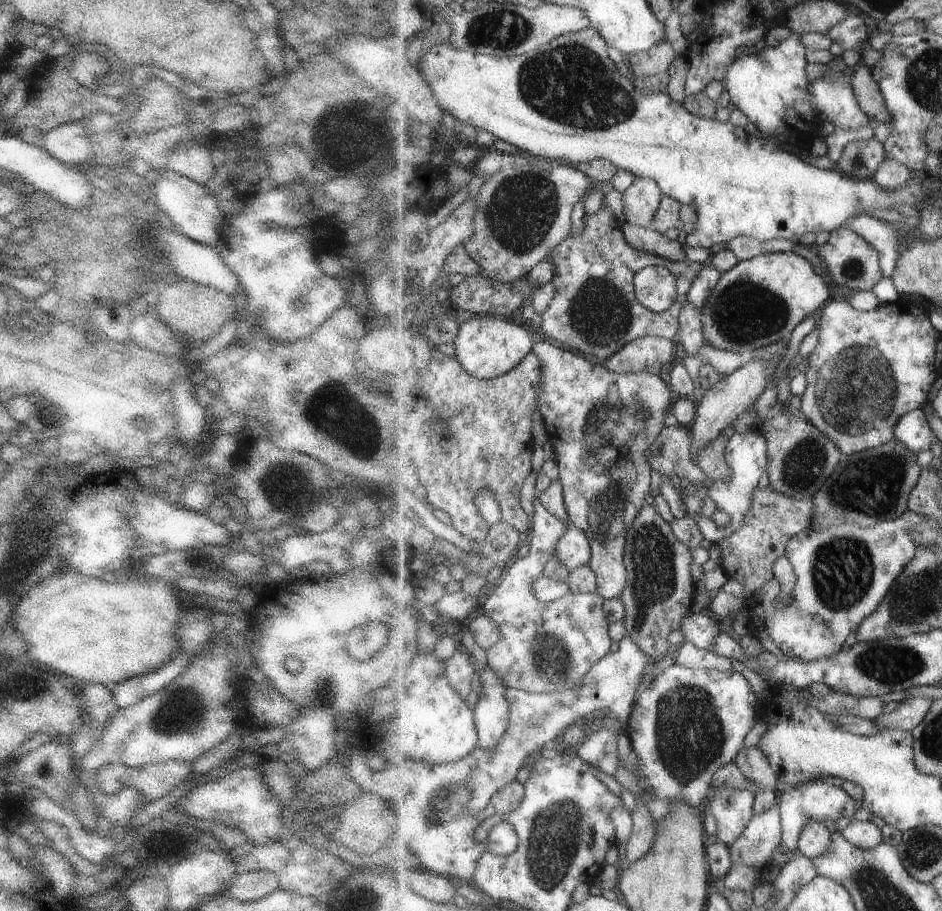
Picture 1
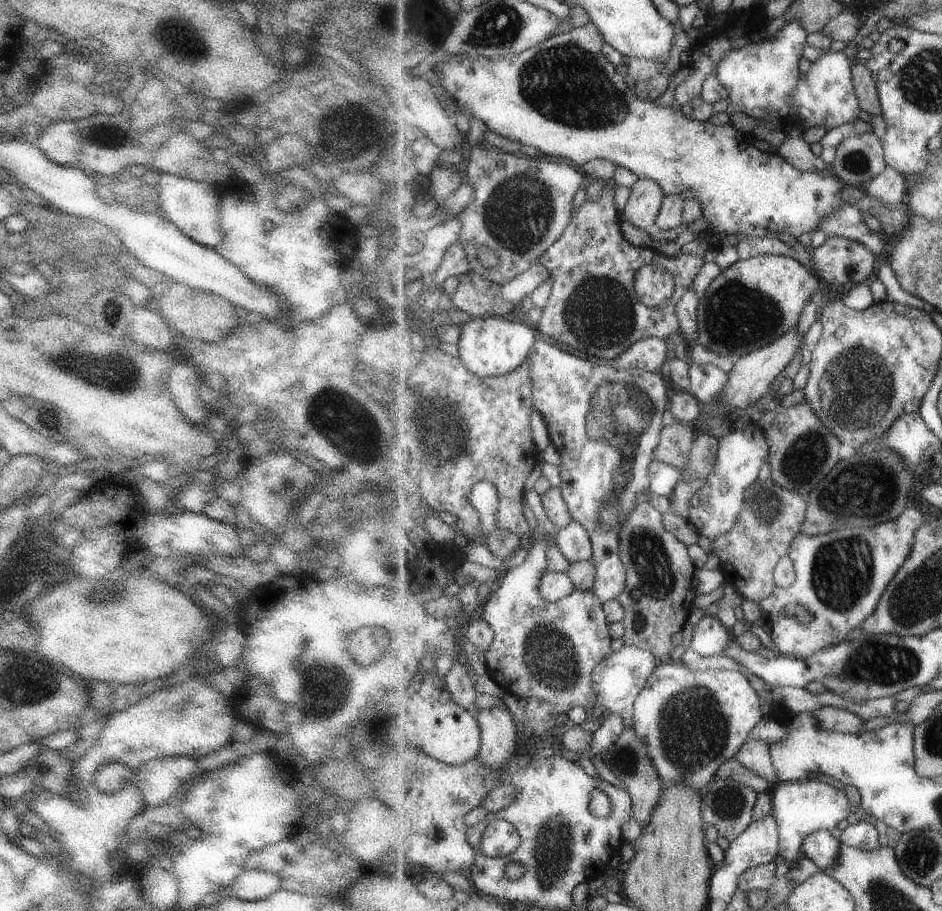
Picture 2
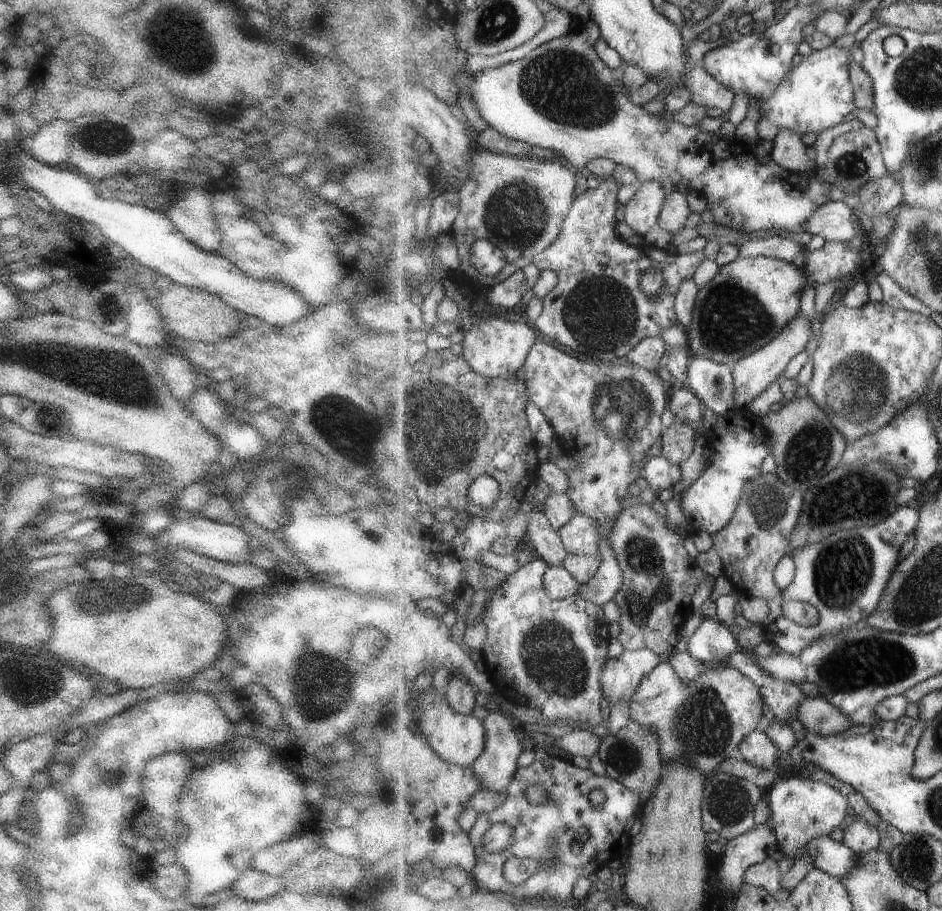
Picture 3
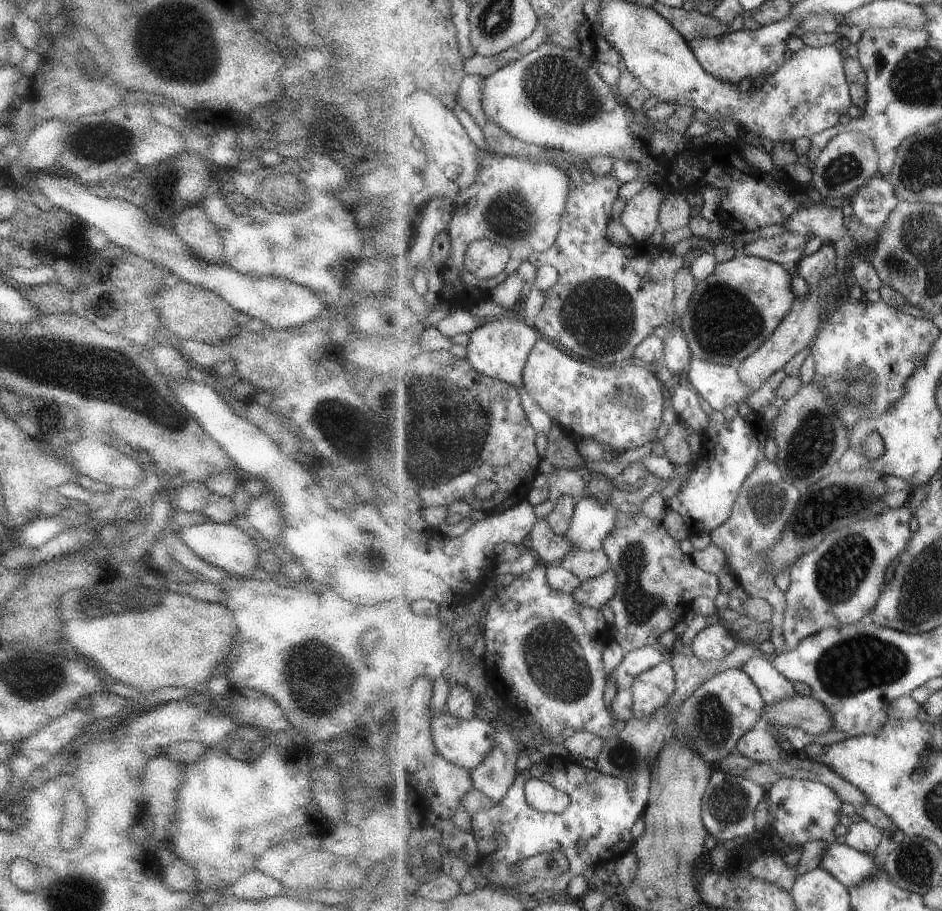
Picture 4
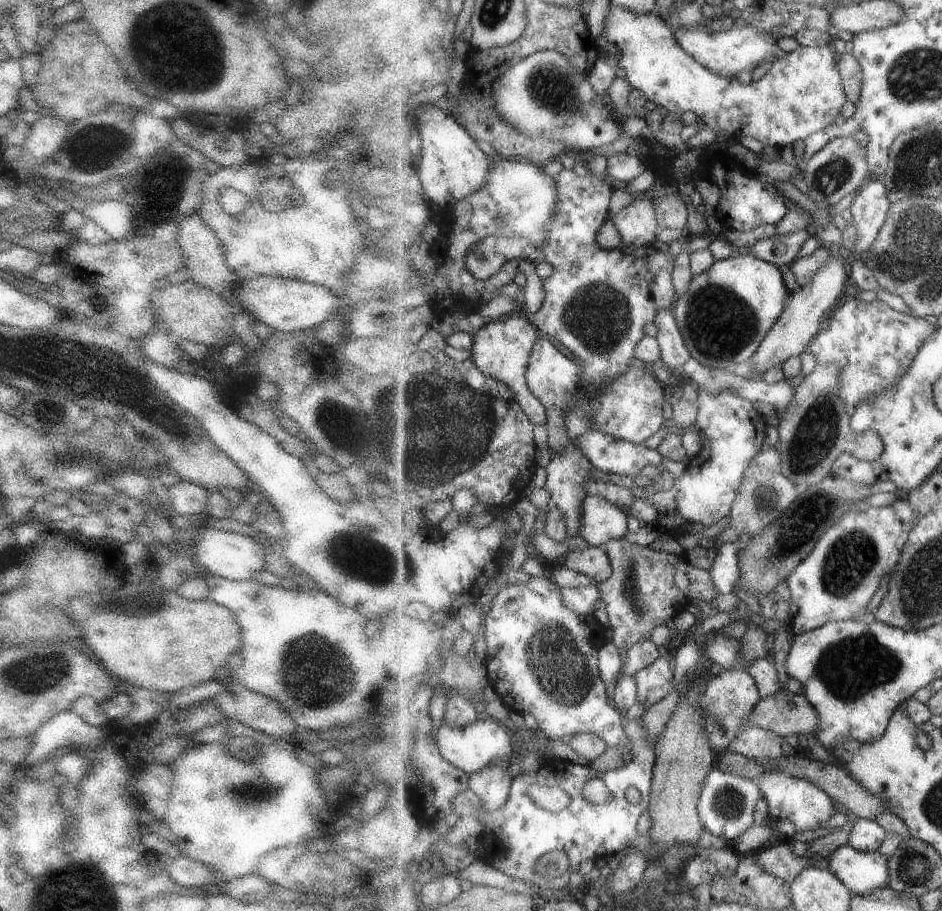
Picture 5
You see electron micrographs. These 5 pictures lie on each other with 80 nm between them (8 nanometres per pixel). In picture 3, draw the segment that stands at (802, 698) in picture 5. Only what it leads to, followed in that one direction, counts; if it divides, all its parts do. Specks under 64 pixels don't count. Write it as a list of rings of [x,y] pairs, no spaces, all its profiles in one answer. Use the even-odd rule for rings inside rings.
[[[823,696],[807,697],[799,706],[796,717],[803,728],[819,736],[841,735],[854,724],[842,710]]]

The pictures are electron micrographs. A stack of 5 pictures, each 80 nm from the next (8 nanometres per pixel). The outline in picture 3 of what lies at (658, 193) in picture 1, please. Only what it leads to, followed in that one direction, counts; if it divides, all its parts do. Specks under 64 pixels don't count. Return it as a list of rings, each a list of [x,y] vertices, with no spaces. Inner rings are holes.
[[[647,181],[641,184],[623,210],[623,220],[637,234],[645,236],[660,220],[660,212],[668,197],[659,181]]]

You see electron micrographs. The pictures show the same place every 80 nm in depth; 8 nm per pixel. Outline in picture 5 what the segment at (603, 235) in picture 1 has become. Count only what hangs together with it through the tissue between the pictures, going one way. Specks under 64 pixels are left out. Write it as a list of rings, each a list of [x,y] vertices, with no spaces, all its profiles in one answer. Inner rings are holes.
[[[563,169],[556,178],[558,184],[558,203],[556,213],[547,221],[547,244],[543,250],[537,250],[535,246],[527,244],[523,236],[511,237],[502,235],[488,236],[469,249],[466,256],[466,267],[478,279],[487,280],[495,276],[512,259],[527,259],[532,262],[543,261],[553,266],[553,272],[544,280],[546,299],[539,312],[531,318],[538,329],[548,333],[551,338],[557,339],[567,347],[574,356],[581,360],[584,373],[581,377],[581,386],[574,391],[574,398],[570,406],[565,409],[566,429],[572,442],[557,456],[549,460],[545,470],[547,479],[545,486],[551,491],[552,500],[566,514],[569,527],[569,538],[579,537],[580,518],[583,516],[583,504],[585,497],[589,496],[584,491],[584,482],[587,480],[587,472],[593,467],[589,459],[576,445],[576,438],[585,434],[592,428],[592,406],[596,396],[604,391],[611,382],[617,380],[620,374],[627,372],[633,360],[636,346],[646,335],[645,326],[654,322],[661,309],[671,310],[677,300],[676,287],[672,281],[672,272],[676,263],[675,256],[668,251],[661,252],[653,245],[644,247],[632,247],[623,245],[616,249],[604,249],[597,240],[600,228],[610,219],[610,202],[614,188],[608,178],[599,178],[591,174],[578,176],[573,170]]]

